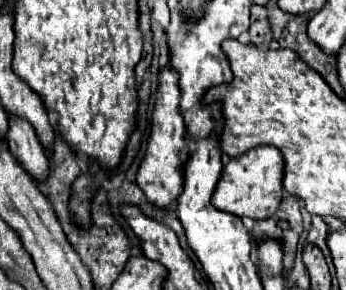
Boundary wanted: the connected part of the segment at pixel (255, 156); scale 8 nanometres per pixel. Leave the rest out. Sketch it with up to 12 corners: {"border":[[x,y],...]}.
{"border":[[283,153],[229,159],[213,193],[221,211],[265,219],[283,195]]}

